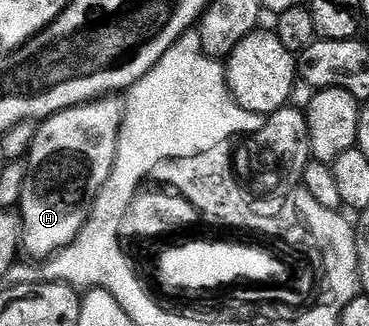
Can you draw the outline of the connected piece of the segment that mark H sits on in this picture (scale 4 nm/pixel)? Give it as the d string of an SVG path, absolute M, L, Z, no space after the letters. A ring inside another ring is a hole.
M95 99L85 105L76 105L72 109L66 109L62 113L55 113L52 117L47 117L38 125L38 133L34 136L34 146L30 148L28 154L28 168L26 170L26 178L24 179L24 191L20 202L20 220L22 223L22 244L21 248L26 249L34 257L42 257L41 259L50 259L59 251L66 248L71 241L78 238L78 232L86 226L86 221L90 217L91 211L94 210L94 200L98 198L98 193L104 187L104 183L108 183L108 175L112 175L112 167L116 159L116 147L118 146L118 132L122 126L122 115L124 105L118 99Z

